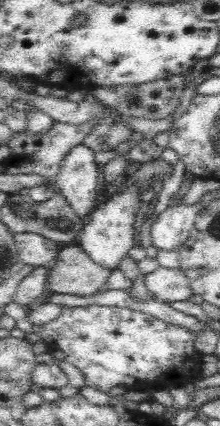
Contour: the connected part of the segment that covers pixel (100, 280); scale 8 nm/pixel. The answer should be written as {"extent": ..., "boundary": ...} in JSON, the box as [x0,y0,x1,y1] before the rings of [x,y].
{"extent":[47,245,112,296],"boundary":[[[80,245],[61,246],[49,269],[47,287],[54,294],[91,296],[106,285],[112,271],[94,262]]]}

